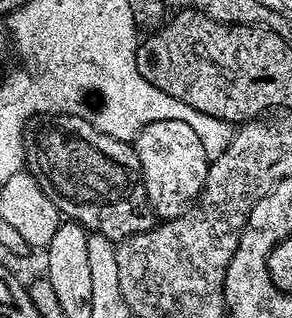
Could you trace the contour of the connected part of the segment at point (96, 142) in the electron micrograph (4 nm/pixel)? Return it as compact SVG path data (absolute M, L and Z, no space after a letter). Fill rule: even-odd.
M49 115L32 122L25 131L25 167L45 189L45 197L57 205L60 216L82 224L88 233L104 235L112 241L128 239L155 226L157 216L147 201L141 161L134 146L122 139L109 137L89 125L82 115Z

